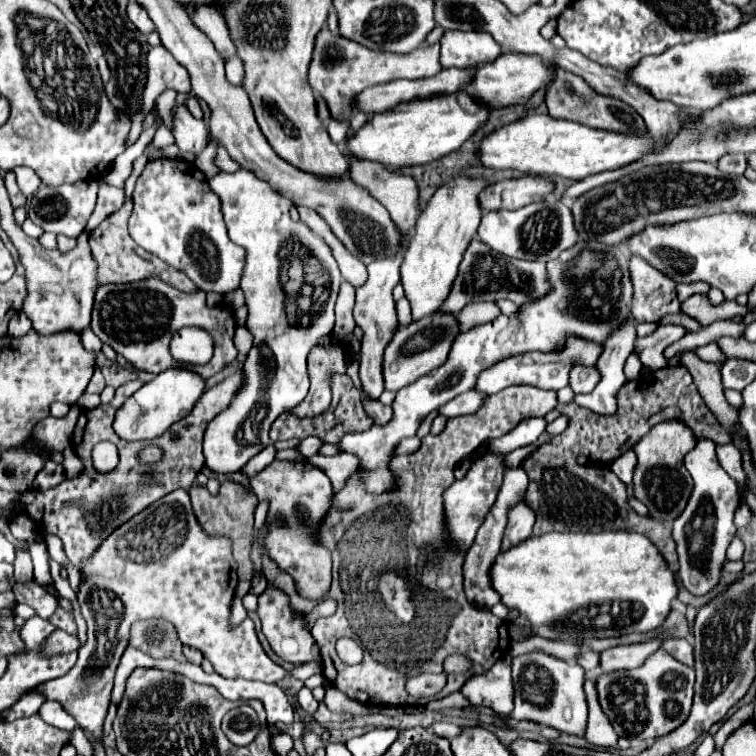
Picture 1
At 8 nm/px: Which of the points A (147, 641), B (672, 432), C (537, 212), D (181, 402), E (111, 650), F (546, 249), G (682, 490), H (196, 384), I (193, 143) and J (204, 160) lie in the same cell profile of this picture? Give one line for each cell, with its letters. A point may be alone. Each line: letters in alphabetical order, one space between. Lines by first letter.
A
B G
C F
D H
E
I
J

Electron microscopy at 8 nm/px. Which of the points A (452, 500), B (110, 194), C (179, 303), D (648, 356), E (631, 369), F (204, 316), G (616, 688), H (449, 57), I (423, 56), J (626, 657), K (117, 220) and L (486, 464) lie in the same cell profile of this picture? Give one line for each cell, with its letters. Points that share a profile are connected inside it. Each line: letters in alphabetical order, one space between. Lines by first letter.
A L
B
C F
D
E
G
H
I
J
K

